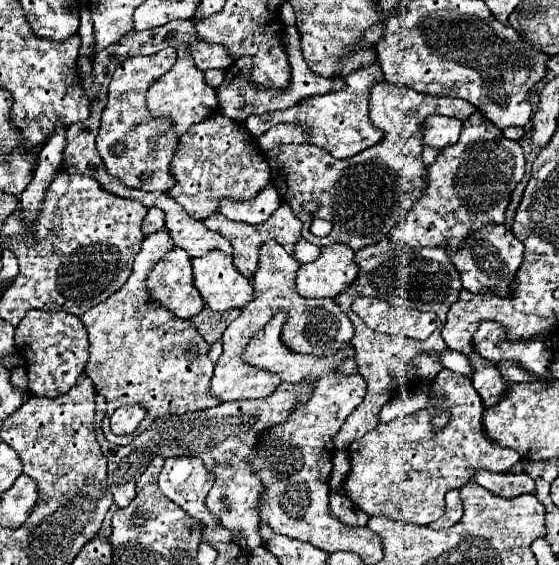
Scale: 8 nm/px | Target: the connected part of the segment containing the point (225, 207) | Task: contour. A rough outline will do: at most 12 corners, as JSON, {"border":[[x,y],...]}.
{"border":[[272,182],[252,198],[220,198],[234,222],[262,224],[280,206]]}

